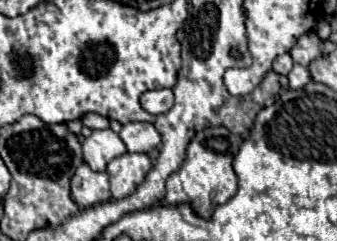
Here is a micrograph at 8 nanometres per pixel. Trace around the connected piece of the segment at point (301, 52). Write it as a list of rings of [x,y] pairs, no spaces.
[[[314,31],[310,33],[304,33],[296,45],[290,49],[290,55],[294,59],[294,63],[300,63],[300,65],[308,65],[312,59],[316,59],[320,55],[320,39]]]

